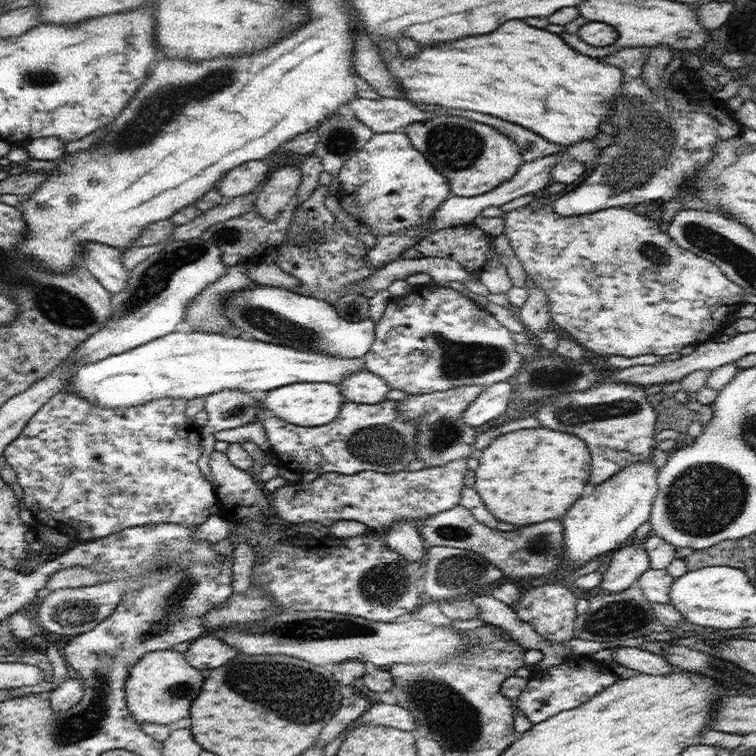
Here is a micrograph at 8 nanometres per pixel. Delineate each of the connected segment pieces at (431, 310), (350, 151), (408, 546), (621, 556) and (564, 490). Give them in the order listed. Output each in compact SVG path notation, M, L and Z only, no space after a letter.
M436 284L416 286L405 296L392 296L386 312L375 323L375 340L371 350L362 358L363 366L372 374L383 378L390 389L419 395L458 386L492 386L515 376L525 359L516 352L512 331L500 325L488 310L483 310L468 296Z
M348 104L340 105L336 114L320 121L315 129L319 139L314 153L321 158L323 170L334 176L373 135Z
M399 520L395 522L386 534L386 546L396 551L400 557L412 562L424 562L426 547L420 526L414 520Z
M630 545L609 555L602 569L599 586L610 593L619 593L637 582L640 575L650 568L648 554L640 546Z
M528 428L502 434L482 452L476 470L476 490L488 510L510 524L534 524L564 516L580 498L590 476L588 446L574 434L548 428Z

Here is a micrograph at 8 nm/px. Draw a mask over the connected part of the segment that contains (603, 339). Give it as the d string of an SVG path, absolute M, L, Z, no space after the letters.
M551 203L539 209L533 209L530 205L527 205L504 213L502 217L505 221L503 234L508 238L508 242L518 260L522 263L526 275L536 283L536 287L544 289L544 293L548 295L552 322L568 331L569 335L572 338L574 337L575 341L580 343L582 348L600 356L609 358L612 355L620 355L634 358L634 356L654 354L656 356L674 357L676 354L685 351L685 349L690 350L701 343L712 342L713 338L719 333L723 335L724 326L730 322L730 317L735 316L742 306L746 304L744 302L746 290L728 279L720 268L716 266L716 263L682 248L670 234L660 229L660 224L656 223L656 221L627 208L612 207L587 215L560 216L554 212Z

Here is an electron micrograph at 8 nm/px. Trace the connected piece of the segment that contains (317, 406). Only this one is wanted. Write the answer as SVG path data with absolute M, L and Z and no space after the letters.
M295 382L267 391L261 404L264 404L267 415L275 415L282 421L298 426L322 426L332 422L340 414L344 401L339 385L329 382Z

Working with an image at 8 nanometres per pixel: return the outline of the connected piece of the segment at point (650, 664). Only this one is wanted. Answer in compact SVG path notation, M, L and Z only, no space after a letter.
M616 647L613 649L613 658L618 664L644 674L668 674L672 670L663 655L640 647Z

